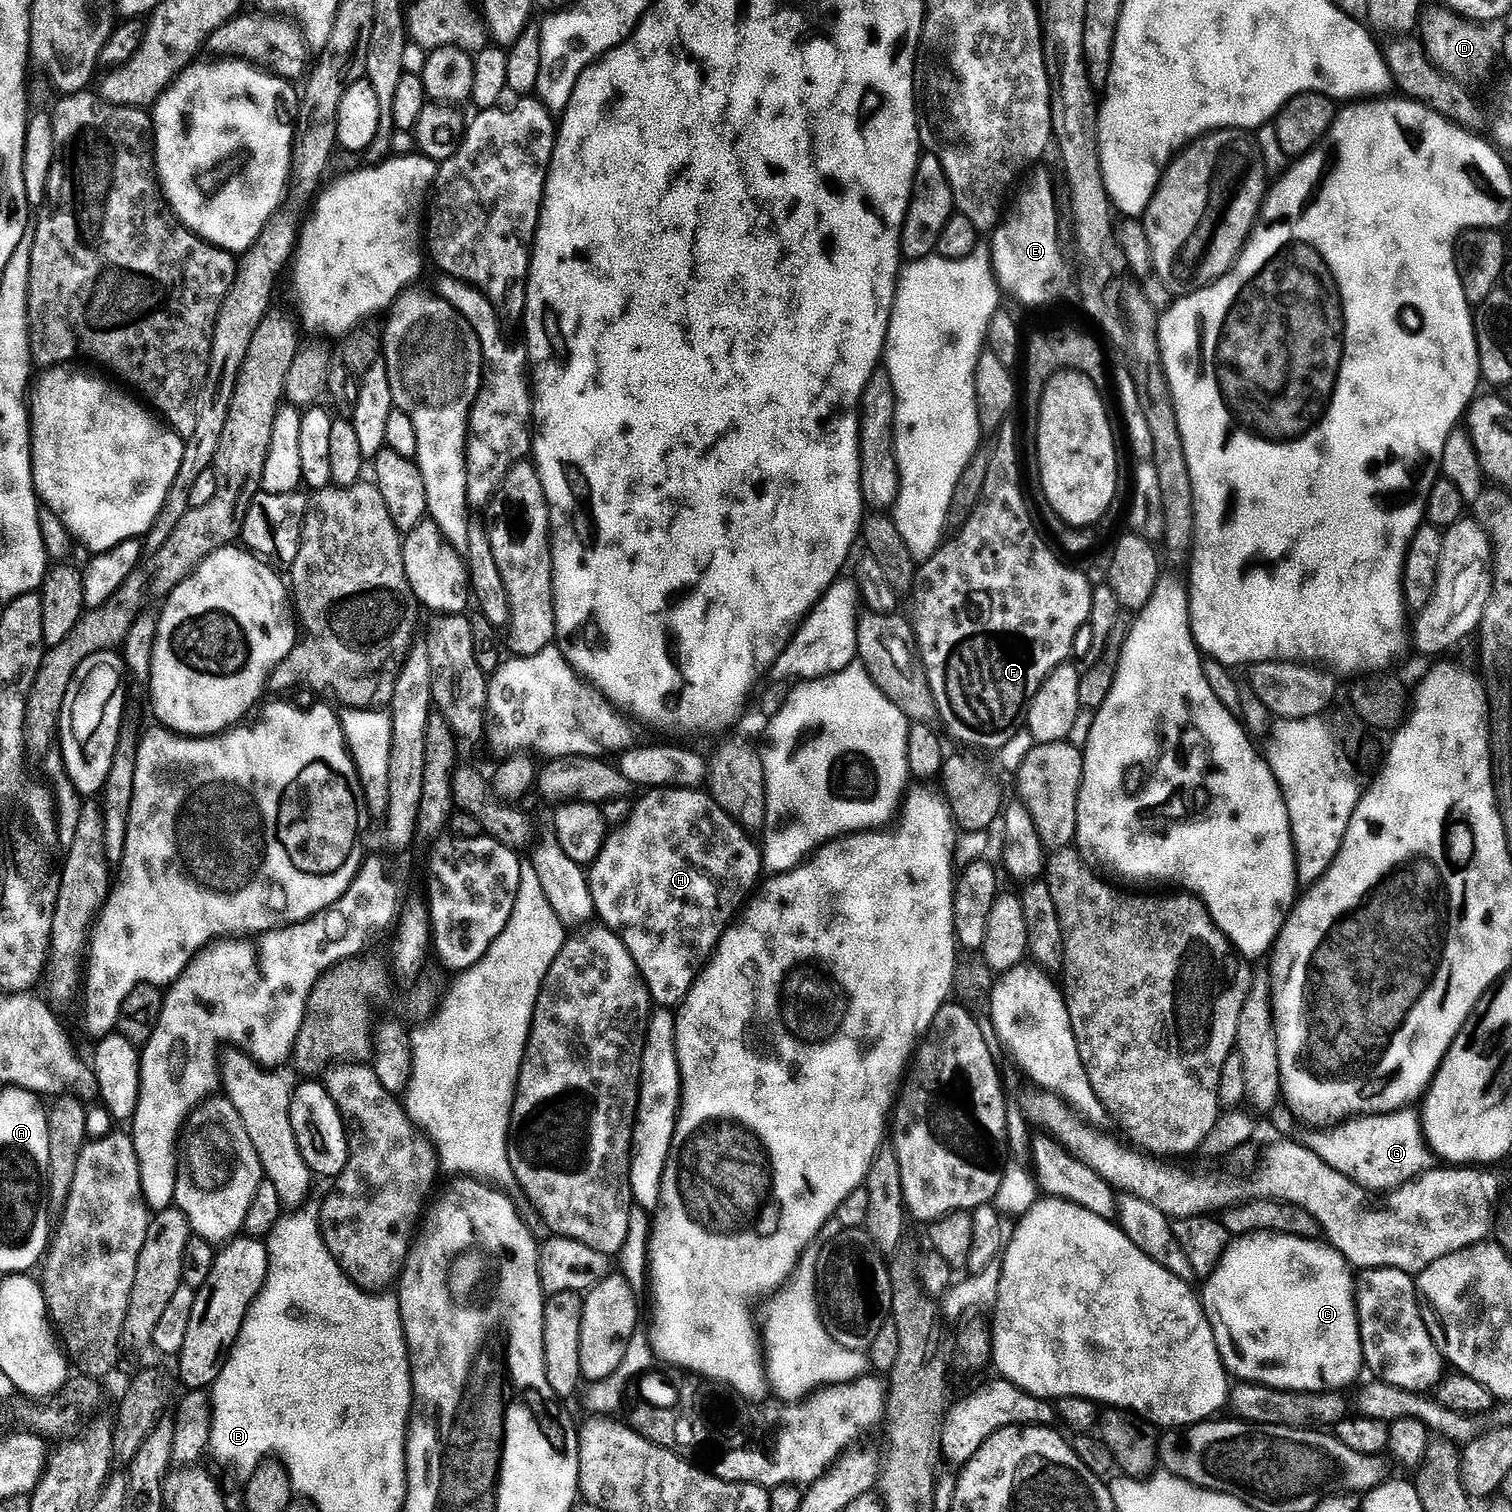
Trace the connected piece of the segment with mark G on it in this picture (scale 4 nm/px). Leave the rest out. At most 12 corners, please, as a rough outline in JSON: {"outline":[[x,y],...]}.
{"outline":[[1412,1110],[1360,1114],[1314,1133],[1307,1147],[1368,1144],[1346,1178],[1371,1192],[1433,1167]]}

